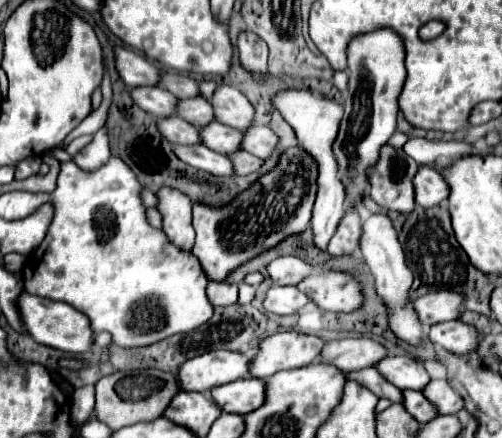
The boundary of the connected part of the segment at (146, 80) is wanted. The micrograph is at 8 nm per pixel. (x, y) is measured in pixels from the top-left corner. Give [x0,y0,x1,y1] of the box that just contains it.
[115,48,163,88]

